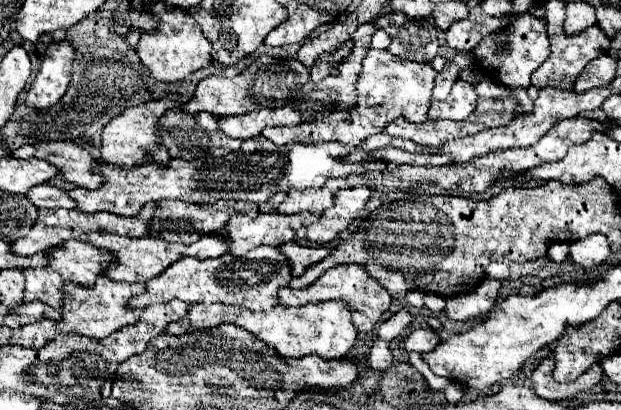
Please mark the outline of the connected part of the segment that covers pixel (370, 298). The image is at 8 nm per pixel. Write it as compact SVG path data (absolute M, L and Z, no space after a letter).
M346 264L346 266L336 266L330 268L328 272L324 272L316 284L312 284L306 290L292 290L292 288L284 288L280 290L280 302L288 304L288 306L304 306L304 304L316 304L316 302L326 302L326 300L346 300L350 304L352 310L352 320L354 326L360 332L370 332L382 318L382 314L390 308L392 304L392 296L386 292L386 288L374 280L364 264Z

